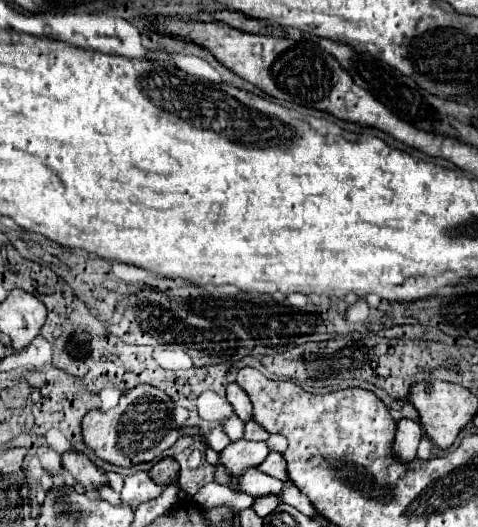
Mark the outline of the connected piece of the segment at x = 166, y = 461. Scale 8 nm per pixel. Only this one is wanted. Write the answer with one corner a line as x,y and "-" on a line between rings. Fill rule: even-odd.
164,457
160,461
154,463
154,467
148,471
150,479
158,485
164,485
164,483
170,483
178,477
178,471
180,471
180,465
176,463
176,459
172,457

